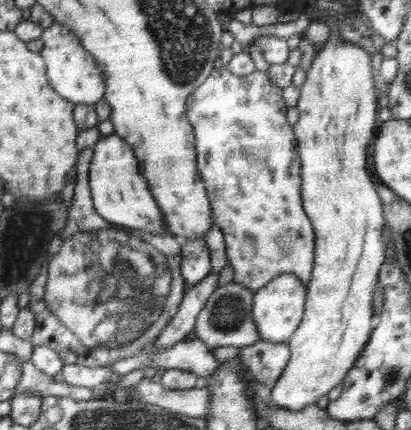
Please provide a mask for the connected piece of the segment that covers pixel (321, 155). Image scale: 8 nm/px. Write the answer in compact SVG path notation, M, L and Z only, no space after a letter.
M333 34L315 55L307 69L296 105L299 119L292 126L296 151L301 162L301 197L305 213L315 231L315 259L307 284L305 311L301 323L289 338L290 358L275 387L271 400L275 407L299 412L316 405L321 397L344 382L345 375L367 345L376 323L373 299L378 273L385 262L385 242L381 231L386 225L383 204L367 170L367 146L379 123L371 57L364 49Z

